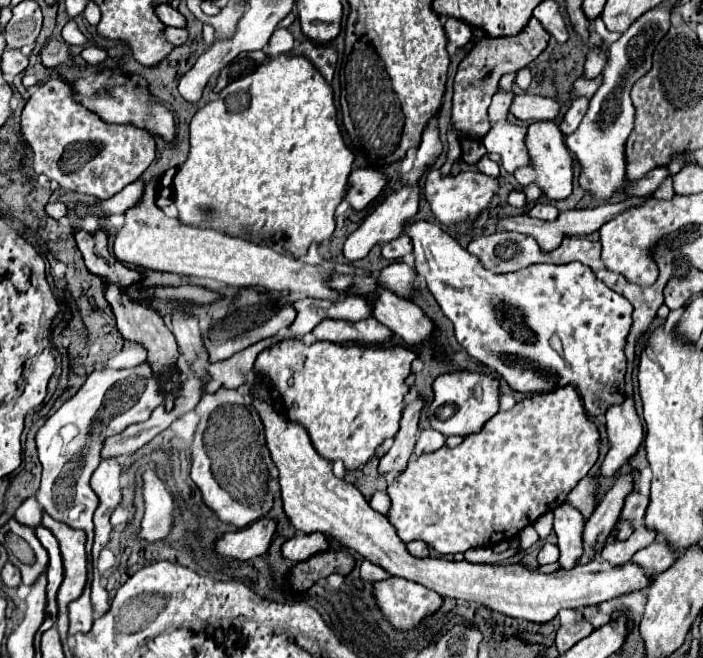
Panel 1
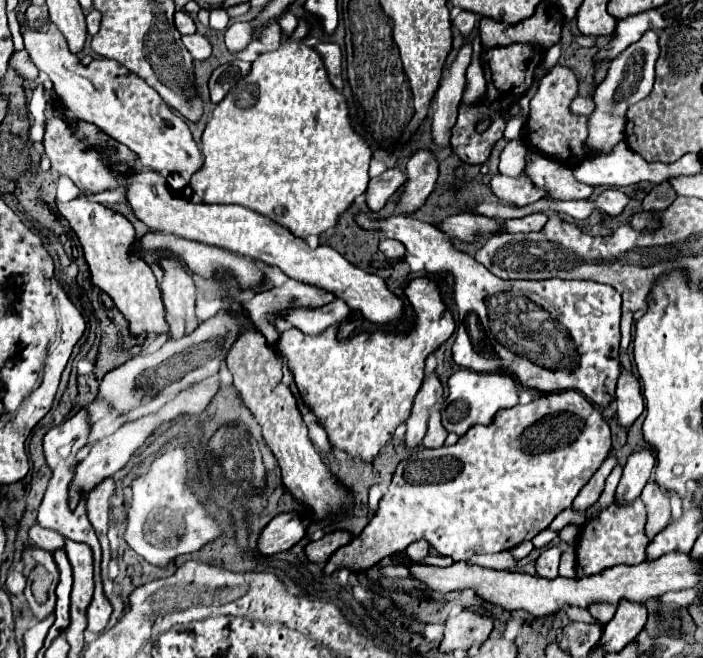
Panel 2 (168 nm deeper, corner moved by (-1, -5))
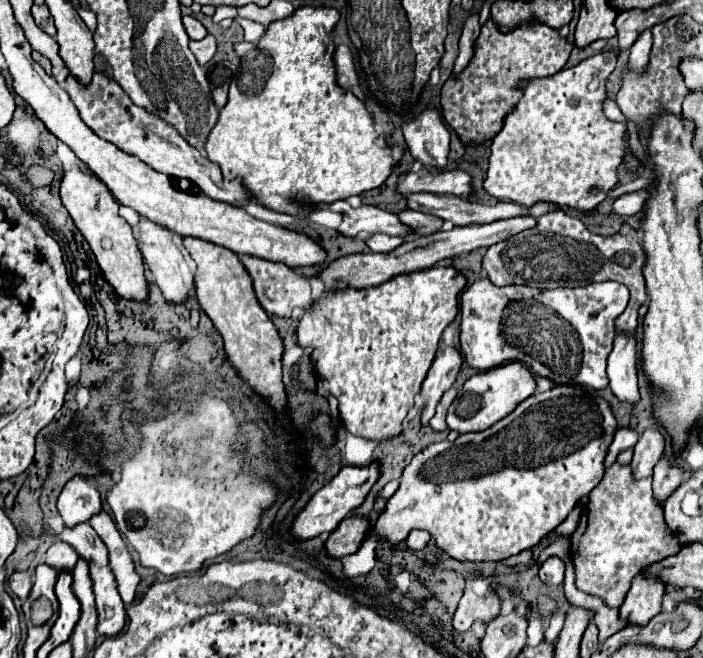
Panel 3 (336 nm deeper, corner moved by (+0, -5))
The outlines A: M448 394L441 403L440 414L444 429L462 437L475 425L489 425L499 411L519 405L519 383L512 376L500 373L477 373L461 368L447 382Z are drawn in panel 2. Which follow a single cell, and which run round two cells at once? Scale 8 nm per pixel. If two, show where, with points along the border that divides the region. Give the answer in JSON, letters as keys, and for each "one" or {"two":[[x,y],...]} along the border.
{"A":"one"}

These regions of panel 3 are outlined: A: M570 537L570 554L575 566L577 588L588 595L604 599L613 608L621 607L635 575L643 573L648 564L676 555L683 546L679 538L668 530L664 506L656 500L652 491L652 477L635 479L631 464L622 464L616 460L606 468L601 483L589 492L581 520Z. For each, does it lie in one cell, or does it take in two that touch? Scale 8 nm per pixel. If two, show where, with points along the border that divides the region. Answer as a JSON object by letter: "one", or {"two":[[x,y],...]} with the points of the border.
{"A":"one"}

